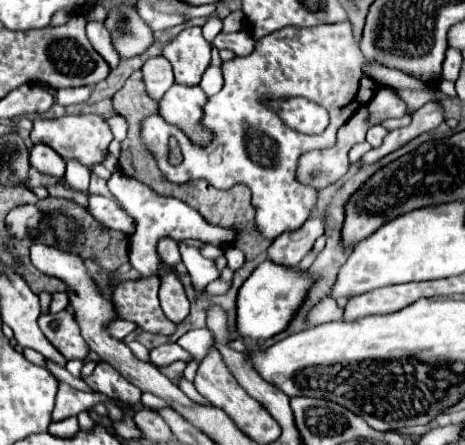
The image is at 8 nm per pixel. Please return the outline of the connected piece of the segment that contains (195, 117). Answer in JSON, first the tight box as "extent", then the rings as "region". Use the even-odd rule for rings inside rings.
{"extent":[159,82,211,144],"region":[[[175,82],[159,102],[159,114],[167,122],[181,126],[191,140],[207,144],[211,134],[199,126],[201,108],[205,106],[205,102],[207,96],[199,86],[185,86]]]}

